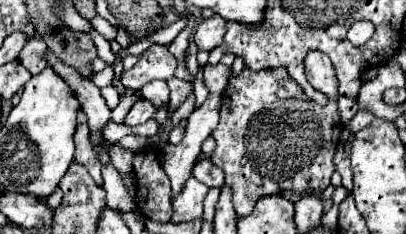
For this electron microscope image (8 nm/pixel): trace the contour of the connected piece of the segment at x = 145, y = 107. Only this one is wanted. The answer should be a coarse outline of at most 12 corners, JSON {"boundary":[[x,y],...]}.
{"boundary":[[138,99],[126,115],[126,125],[140,125],[154,117],[156,107]]}

